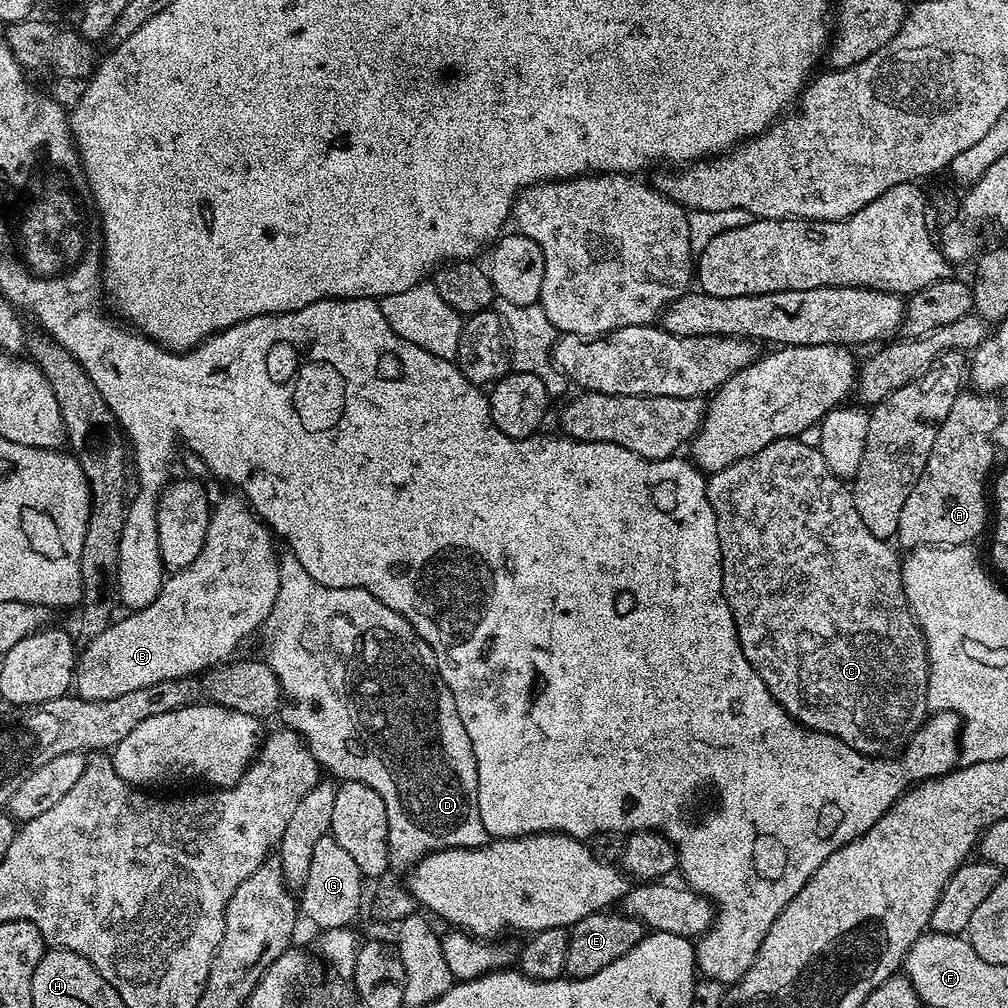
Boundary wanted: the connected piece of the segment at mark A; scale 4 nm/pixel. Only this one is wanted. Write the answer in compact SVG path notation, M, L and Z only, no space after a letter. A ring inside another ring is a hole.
M964 390L954 406L950 406L950 414L946 414L938 438L934 438L934 450L926 458L926 466L898 517L895 539L900 540L901 549L972 544L983 534L984 523L990 520L990 500L986 495L988 471L992 459L998 455L994 437L1000 419L1006 414L1006 408L996 400L999 399L992 394Z

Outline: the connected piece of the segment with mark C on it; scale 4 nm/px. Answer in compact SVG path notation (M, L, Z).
M798 438L770 442L770 446L762 446L758 454L750 454L726 466L726 470L711 473L706 483L720 539L722 590L736 623L740 649L742 654L746 654L750 666L754 666L754 670L762 678L762 682L766 684L772 697L796 723L810 729L811 732L830 734L846 742L846 746L858 750L863 756L888 758L899 753L908 743L908 739L924 723L928 712L926 702L928 647L920 632L920 627L916 625L916 620L912 617L912 611L904 593L900 573L902 560L899 555L896 557L897 549L895 547L892 549L893 545L887 540L874 538L874 534L866 530L862 517L858 515L858 506L854 506L851 487L829 470L819 448L806 446Z

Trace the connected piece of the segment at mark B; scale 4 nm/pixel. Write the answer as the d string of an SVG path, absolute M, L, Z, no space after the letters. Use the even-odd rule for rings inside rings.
M239 494L232 495L222 497L217 504L215 501L198 558L194 558L190 566L171 573L167 577L169 580L159 585L150 606L124 614L128 616L112 622L79 653L74 677L75 695L84 700L122 698L122 694L130 694L130 690L142 690L142 686L154 686L154 682L194 676L215 668L233 659L237 655L236 647L268 619L274 598L278 598L280 581L277 541L268 525L249 508L248 501Z

